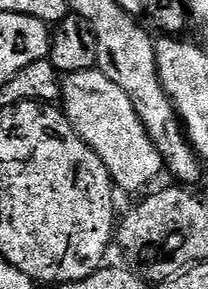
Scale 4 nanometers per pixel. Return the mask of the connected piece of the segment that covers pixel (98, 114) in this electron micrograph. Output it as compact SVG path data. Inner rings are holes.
M96 68L69 72L63 77L62 111L86 146L90 146L90 150L102 158L106 170L112 175L113 185L119 191L121 188L124 192L143 193L151 189L151 184L159 178L160 172L165 171L162 158L146 134L126 90L110 82L110 78Z

